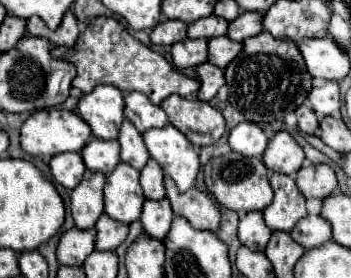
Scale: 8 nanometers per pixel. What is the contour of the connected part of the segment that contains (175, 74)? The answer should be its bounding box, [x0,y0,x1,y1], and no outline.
[51,17,199,105]

